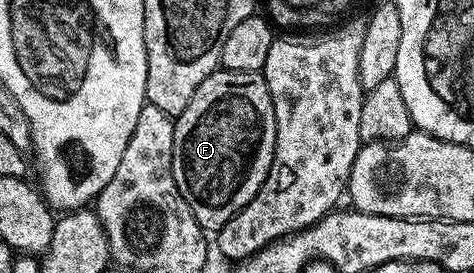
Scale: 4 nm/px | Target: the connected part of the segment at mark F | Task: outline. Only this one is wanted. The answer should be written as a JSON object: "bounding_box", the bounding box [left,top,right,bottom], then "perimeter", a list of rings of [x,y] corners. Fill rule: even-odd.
{"bounding_box":[173,68,275,232],"perimeter":[[[218,68],[195,88],[195,96],[191,96],[191,104],[176,115],[173,131],[173,175],[175,184],[187,200],[195,220],[206,232],[216,232],[227,224],[227,220],[240,212],[259,192],[263,180],[267,180],[267,172],[273,163],[275,152],[275,112],[273,101],[264,77],[260,73],[248,74]]]}

